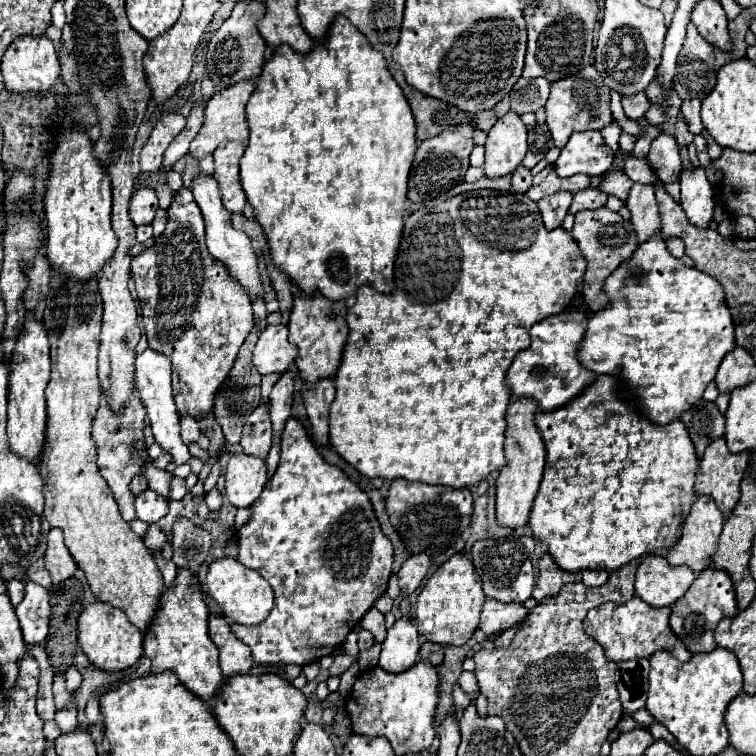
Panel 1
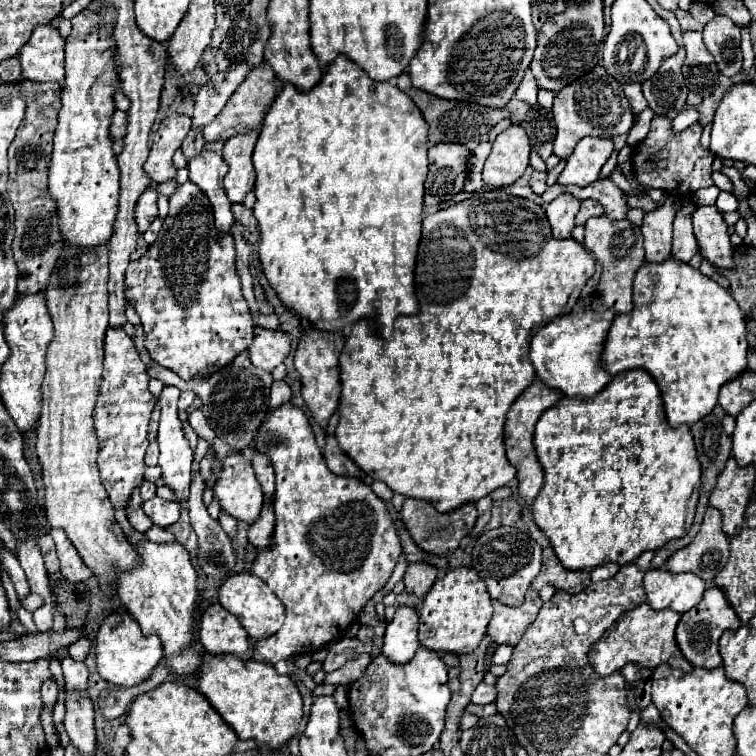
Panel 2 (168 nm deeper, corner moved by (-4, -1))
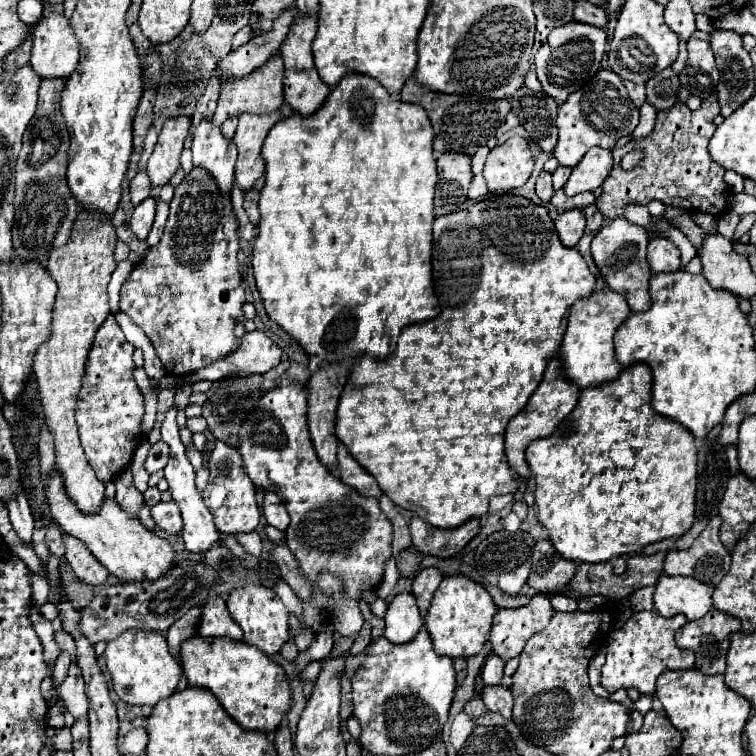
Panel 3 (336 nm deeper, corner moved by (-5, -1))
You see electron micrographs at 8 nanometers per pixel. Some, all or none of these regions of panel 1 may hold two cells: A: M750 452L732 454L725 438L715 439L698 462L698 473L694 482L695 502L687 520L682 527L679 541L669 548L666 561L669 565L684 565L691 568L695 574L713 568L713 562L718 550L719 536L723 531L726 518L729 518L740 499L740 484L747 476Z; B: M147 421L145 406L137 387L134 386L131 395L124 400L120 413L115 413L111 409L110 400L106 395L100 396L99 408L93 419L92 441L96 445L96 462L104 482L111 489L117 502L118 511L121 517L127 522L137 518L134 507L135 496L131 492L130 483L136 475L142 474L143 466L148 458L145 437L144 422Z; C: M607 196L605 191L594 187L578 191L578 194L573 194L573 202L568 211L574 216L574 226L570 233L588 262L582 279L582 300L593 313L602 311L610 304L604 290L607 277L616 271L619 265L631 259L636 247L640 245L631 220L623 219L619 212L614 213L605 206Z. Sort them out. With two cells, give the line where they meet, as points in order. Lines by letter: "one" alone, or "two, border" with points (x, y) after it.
A: two, border (695, 497), (707, 495), (725, 518)
B: one
C: two, border (605, 207), (583, 209), (573, 215)

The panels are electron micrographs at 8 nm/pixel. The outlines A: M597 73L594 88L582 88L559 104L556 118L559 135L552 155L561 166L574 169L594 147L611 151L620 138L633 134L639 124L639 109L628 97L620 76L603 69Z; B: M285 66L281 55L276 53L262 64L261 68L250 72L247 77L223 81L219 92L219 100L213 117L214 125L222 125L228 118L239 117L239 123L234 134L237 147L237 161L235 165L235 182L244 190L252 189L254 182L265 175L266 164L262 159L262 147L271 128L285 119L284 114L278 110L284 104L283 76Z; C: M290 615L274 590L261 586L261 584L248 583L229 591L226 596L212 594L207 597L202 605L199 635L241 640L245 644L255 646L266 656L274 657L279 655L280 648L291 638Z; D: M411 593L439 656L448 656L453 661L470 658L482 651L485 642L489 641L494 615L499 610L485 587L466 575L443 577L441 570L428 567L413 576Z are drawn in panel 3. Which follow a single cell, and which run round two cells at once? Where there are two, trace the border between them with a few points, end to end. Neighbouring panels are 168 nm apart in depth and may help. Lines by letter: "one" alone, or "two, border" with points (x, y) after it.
A: one
B: two, border (277, 111), (259, 114), (245, 112), (239, 117)
C: two, border (226, 596), (228, 613), (241, 629), (242, 640)
D: two, border (443, 577), (435, 589), (424, 617)

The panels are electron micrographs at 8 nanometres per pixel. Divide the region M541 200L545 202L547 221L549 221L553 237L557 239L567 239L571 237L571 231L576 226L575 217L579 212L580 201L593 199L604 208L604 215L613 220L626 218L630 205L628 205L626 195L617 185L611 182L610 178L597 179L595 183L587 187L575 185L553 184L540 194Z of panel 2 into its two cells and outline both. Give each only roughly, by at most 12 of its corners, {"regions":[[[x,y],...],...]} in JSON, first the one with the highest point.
{"regions":[[[610,178],[587,187],[553,184],[540,194],[548,203],[572,194],[593,199],[613,220],[626,218],[626,195]],[[563,193],[545,204],[553,237],[567,239],[580,201]]]}

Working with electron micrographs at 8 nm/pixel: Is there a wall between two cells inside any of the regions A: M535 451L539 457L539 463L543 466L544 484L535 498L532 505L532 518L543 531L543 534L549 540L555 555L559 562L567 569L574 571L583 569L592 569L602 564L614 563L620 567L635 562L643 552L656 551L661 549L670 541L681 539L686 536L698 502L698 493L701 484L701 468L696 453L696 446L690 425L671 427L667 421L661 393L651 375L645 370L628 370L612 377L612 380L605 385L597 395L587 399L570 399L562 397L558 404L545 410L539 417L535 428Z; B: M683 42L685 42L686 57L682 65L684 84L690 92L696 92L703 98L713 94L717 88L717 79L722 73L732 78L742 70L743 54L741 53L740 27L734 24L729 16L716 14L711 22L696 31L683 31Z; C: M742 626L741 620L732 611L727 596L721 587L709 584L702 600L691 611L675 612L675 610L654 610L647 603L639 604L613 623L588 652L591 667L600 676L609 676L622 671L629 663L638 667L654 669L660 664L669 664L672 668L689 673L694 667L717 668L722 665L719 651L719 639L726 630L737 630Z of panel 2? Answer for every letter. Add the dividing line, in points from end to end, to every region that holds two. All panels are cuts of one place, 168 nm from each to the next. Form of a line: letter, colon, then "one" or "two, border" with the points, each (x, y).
A: one
B: two, border (700, 28), (706, 50), (712, 56), (720, 72)
C: two, border (681, 613), (676, 624), (674, 638), (682, 655), (693, 667)

